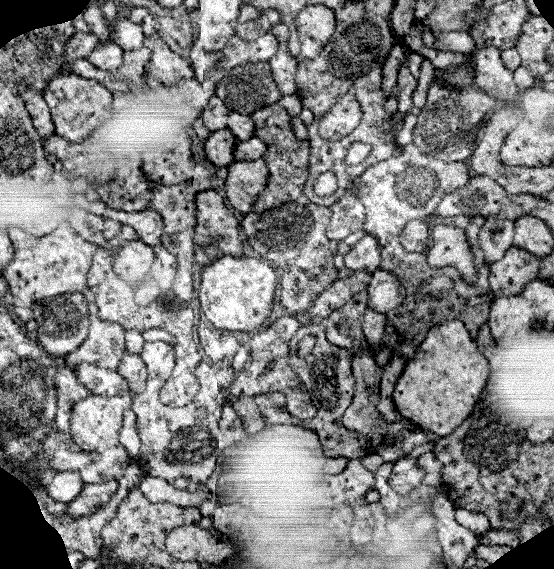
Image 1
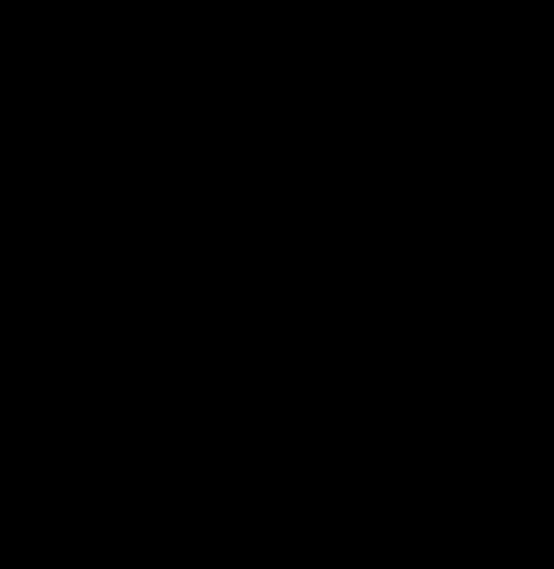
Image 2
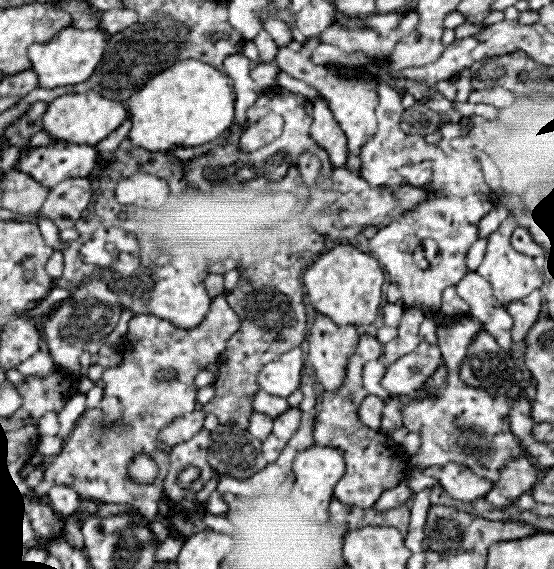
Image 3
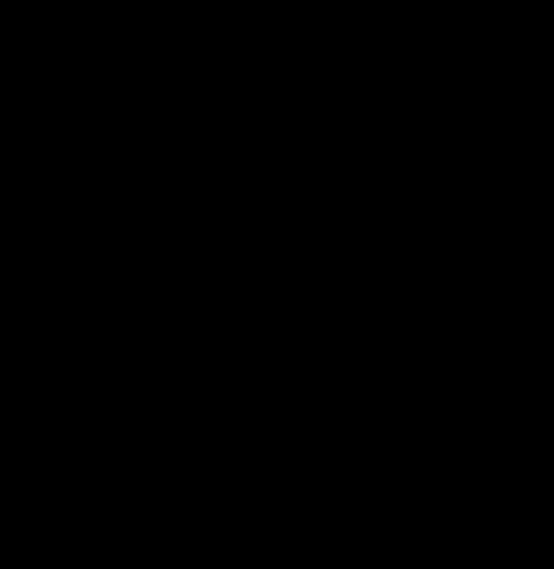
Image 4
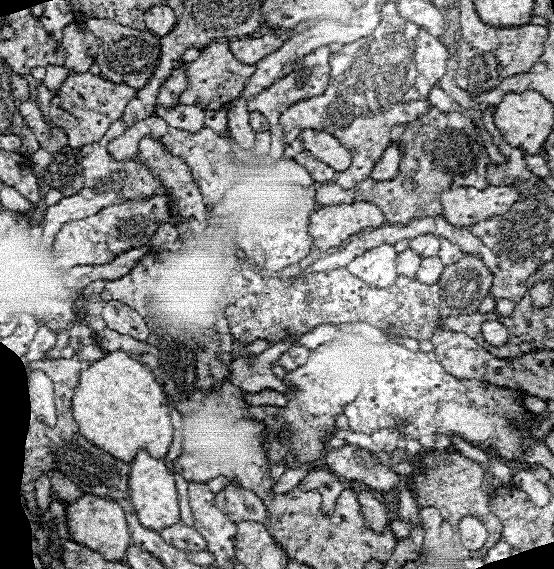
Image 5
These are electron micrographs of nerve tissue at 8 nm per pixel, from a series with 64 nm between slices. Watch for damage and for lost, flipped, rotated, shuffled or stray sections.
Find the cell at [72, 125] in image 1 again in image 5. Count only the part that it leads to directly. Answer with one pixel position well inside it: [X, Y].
[525, 119]

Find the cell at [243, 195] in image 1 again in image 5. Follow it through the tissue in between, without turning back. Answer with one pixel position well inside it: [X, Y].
[380, 261]

